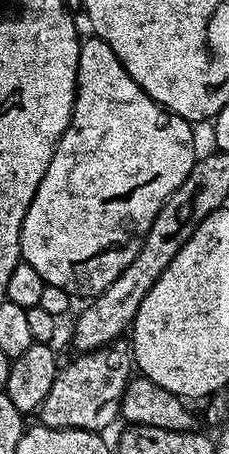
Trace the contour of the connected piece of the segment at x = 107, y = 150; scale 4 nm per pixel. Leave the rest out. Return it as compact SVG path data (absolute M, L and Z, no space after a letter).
M83 38L78 49L78 89L70 124L56 145L56 153L52 153L48 173L44 173L32 205L28 205L20 233L25 263L44 277L46 285L56 285L56 289L64 289L72 297L79 295L82 301L101 295L140 253L156 213L188 177L196 158L195 128L190 120L161 107L126 72L103 39L89 38Z

